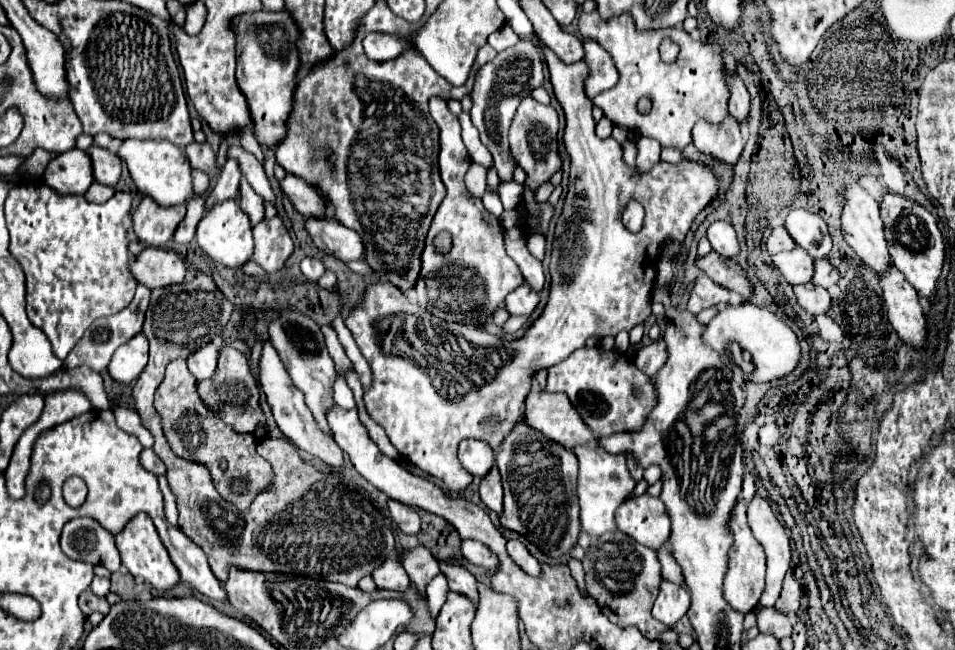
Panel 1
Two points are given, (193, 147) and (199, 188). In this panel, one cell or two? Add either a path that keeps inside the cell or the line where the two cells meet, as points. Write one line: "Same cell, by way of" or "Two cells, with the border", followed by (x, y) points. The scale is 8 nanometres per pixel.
Two cells, with the border (191, 169), (207, 172), (207, 175), (210, 175), (211, 179)

